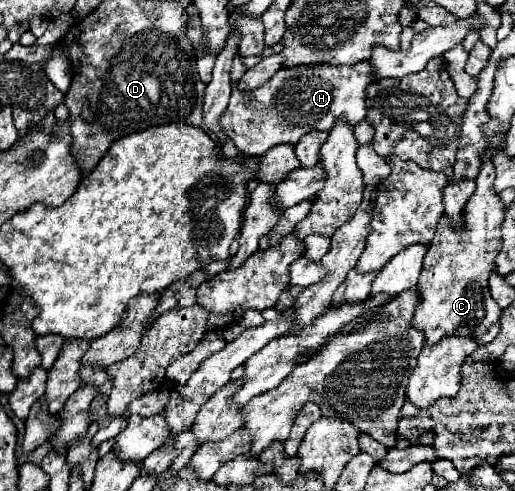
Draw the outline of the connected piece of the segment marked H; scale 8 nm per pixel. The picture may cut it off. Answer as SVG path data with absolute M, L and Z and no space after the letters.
M234 57L234 65L230 69L232 97L226 113L220 117L220 125L234 141L236 149L246 155L262 155L280 143L296 143L312 129L330 131L334 121L342 115L346 115L350 123L362 121L366 117L366 85L376 81L368 61L350 67L296 65L278 71L268 83L254 91L240 91L236 83L244 71L246 67L242 57Z

